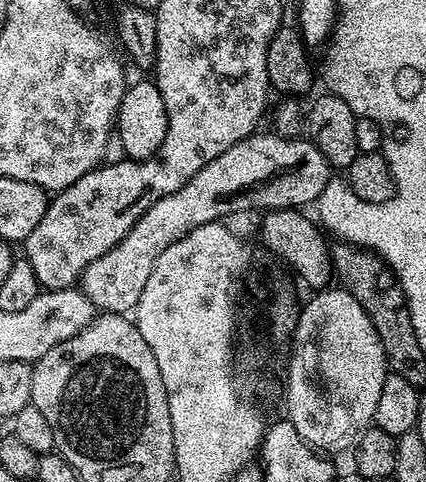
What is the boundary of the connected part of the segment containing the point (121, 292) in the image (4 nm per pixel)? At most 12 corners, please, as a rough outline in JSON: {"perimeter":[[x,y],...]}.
{"perimeter":[[256,132],[153,204],[83,270],[96,311],[134,311],[169,244],[242,210],[318,203],[333,167]]}

